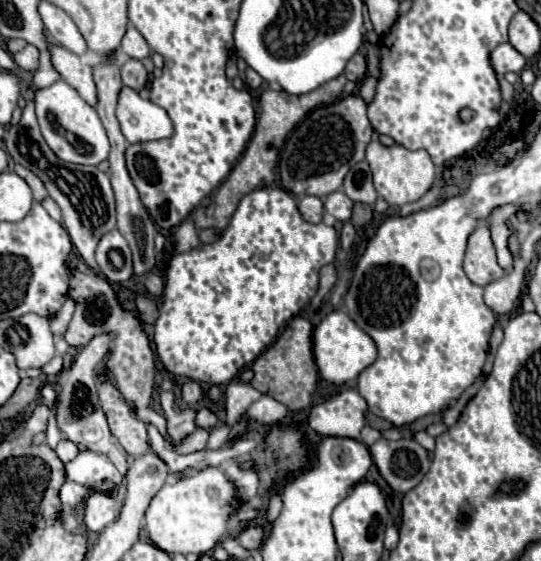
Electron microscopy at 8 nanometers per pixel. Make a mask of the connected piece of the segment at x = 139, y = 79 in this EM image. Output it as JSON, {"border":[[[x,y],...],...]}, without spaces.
{"border":[[[134,58],[126,60],[120,70],[122,70],[122,84],[124,86],[128,86],[128,88],[138,92],[148,84],[148,72],[142,66],[140,60],[134,60]]]}

